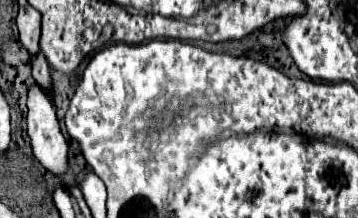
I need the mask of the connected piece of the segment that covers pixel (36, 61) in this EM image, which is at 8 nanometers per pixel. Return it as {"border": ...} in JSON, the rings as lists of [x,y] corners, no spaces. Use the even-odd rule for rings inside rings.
{"border":[[[37,53],[37,55],[31,55],[31,67],[33,67],[33,79],[45,87],[45,89],[51,89],[51,77],[49,77],[49,63],[47,59],[43,57],[43,53]]]}

